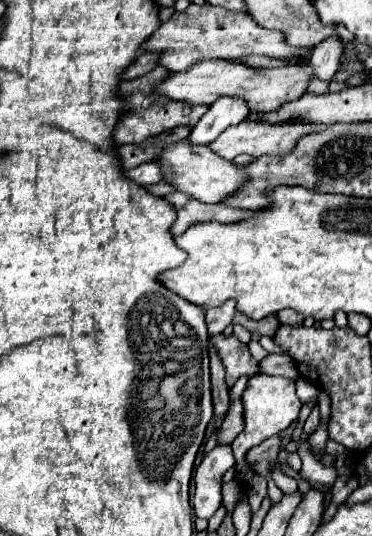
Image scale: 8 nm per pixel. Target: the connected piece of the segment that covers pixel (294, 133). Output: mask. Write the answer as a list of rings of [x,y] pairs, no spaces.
[[[242,121],[220,133],[208,147],[228,161],[240,153],[252,157],[280,155],[292,151],[300,137],[316,129],[320,129],[320,125],[248,125],[248,121]]]

